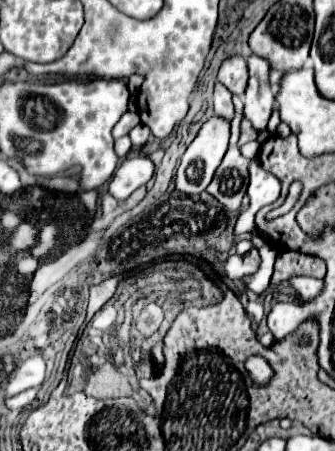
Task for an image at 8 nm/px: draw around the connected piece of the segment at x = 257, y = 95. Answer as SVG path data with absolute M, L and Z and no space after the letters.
M250 55L248 69L250 79L244 93L244 117L252 121L254 129L264 129L274 109L274 95L268 83L270 63L258 55Z

